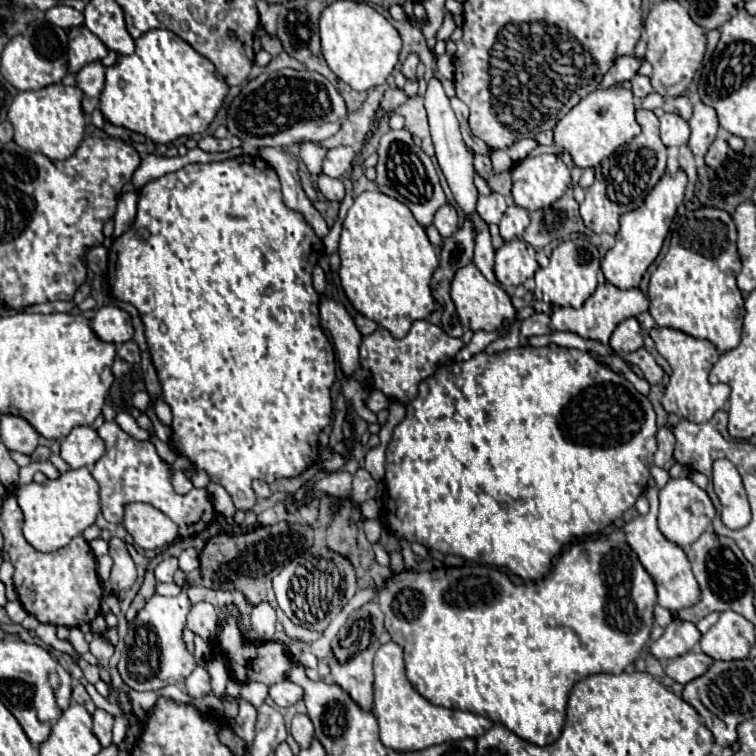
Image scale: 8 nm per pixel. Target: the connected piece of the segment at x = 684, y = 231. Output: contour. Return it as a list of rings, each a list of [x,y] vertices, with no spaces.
[[[698,208],[692,212],[684,212],[672,224],[670,248],[650,276],[648,312],[652,314],[658,326],[676,328],[694,338],[710,340],[720,352],[732,350],[740,344],[742,322],[744,322],[744,298],[736,286],[736,276],[740,268],[742,268],[742,262],[736,248],[736,226],[732,216],[720,208]]]

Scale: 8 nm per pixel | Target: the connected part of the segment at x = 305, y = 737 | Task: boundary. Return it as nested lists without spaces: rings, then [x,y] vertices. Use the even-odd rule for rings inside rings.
[[[296,714],[292,718],[290,732],[292,732],[292,736],[294,736],[294,740],[298,742],[300,748],[308,748],[308,744],[312,744],[314,726],[312,726],[312,722],[310,722],[310,718],[306,714]]]

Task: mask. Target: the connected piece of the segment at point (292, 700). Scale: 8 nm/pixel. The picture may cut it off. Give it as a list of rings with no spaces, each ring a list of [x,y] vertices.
[[[288,680],[270,686],[270,698],[276,702],[276,706],[294,706],[296,702],[302,700],[302,696],[304,690]]]

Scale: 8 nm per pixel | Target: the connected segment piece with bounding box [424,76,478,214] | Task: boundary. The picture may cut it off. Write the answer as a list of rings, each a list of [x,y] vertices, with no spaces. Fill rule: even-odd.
[[[432,76],[430,82],[428,82],[428,88],[426,88],[426,94],[424,94],[424,106],[428,110],[428,120],[430,120],[430,134],[432,134],[432,140],[434,140],[434,148],[436,148],[436,158],[438,158],[438,164],[448,180],[448,186],[456,198],[456,202],[462,206],[462,210],[466,214],[472,214],[476,210],[476,198],[478,198],[478,190],[474,186],[474,166],[472,166],[472,152],[468,150],[468,146],[464,144],[462,140],[462,134],[460,134],[460,126],[458,126],[458,120],[456,120],[456,114],[454,110],[450,108],[450,100],[444,92],[444,86],[442,82]]]

